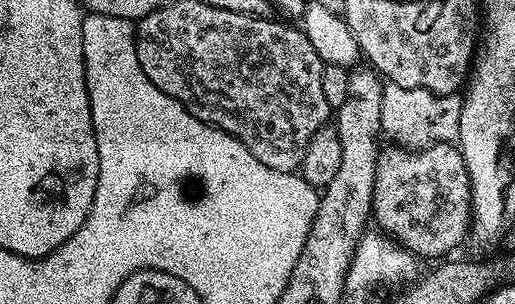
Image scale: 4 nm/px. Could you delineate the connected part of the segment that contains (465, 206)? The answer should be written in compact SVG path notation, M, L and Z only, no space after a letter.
M444 143L441 145L431 145L427 149L416 149L408 151L402 147L391 147L395 149L380 148L379 158L375 163L375 182L373 183L373 195L371 196L371 217L373 218L380 230L386 233L396 245L402 249L408 249L416 258L422 257L439 257L435 259L443 259L451 253L463 240L468 240L469 230L471 227L471 191L472 187L467 178L467 168L465 167L465 159L459 153L458 144Z

